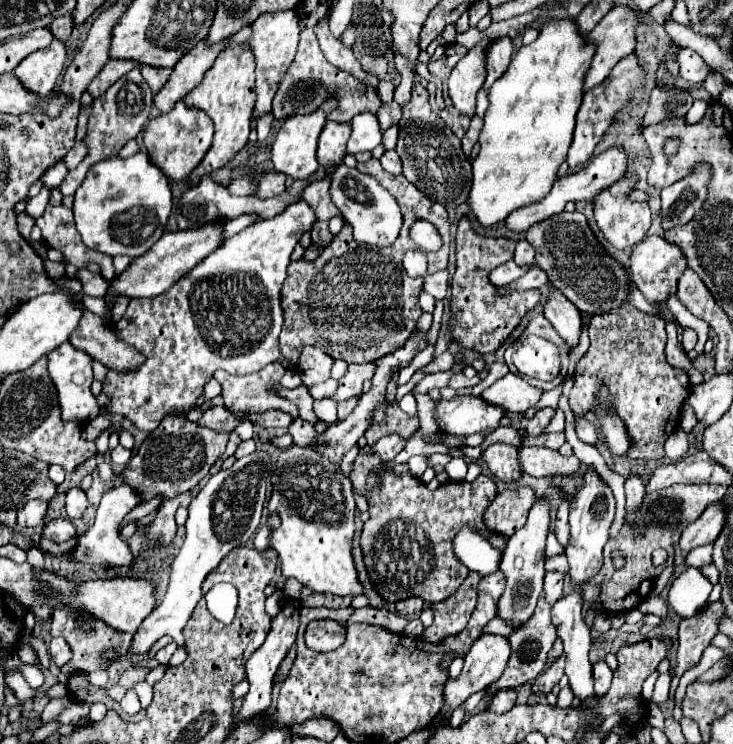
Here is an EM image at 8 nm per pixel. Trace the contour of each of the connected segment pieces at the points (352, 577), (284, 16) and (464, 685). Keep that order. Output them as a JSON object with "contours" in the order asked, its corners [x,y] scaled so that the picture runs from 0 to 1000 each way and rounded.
{"contours":[[[[398,597],[374,621],[368,648],[371,667],[366,675],[366,691],[382,694],[382,707],[368,710],[366,704],[357,704],[347,722],[349,739],[357,742],[374,737],[382,750],[385,772],[390,777],[404,777],[431,796],[488,801],[494,788],[488,785],[480,755],[486,675],[477,645],[464,626],[456,626],[428,602]]],[[[404,16],[360,19],[360,22],[349,24],[349,30],[341,38],[344,38],[344,48],[336,54],[336,62],[344,67],[347,83],[349,83],[349,145],[347,145],[341,169],[349,172],[349,161],[371,148],[368,140],[377,126],[377,116],[401,81],[407,51],[409,51],[409,43],[407,43],[409,38],[407,38]]],[[[660,852],[655,855],[641,876],[636,879],[636,890],[633,890],[633,901],[625,911],[611,911],[606,919],[606,949],[600,954],[600,960],[592,965],[589,973],[600,970],[603,965],[608,965],[611,957],[619,957],[638,935],[644,935],[647,930],[658,930],[666,919],[677,917],[677,911],[682,911],[682,906],[688,903],[688,895],[693,892],[693,860],[690,855],[671,855],[671,852]]]]}

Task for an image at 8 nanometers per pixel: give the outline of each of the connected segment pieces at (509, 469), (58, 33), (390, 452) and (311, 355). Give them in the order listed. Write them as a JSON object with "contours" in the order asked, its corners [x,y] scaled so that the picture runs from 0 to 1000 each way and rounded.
{"contours":[[[[679,594],[679,597],[666,599],[658,608],[658,618],[668,629],[668,634],[677,645],[685,645],[685,648],[696,651],[696,648],[709,645],[709,640],[715,637],[707,605],[709,605],[707,599]]],[[[87,19],[87,22],[82,22],[82,24],[74,24],[74,30],[71,30],[65,38],[68,38],[68,43],[74,46],[74,51],[79,51],[79,54],[93,54],[93,48],[95,48],[95,43],[98,43],[98,24],[95,24],[95,19]]],[[[527,586],[527,589],[521,589],[513,599],[499,599],[499,602],[494,602],[491,608],[494,610],[505,610],[505,608],[510,608],[510,610],[516,610],[521,618],[536,618],[551,602],[551,591],[548,589],[543,589],[543,586]]],[[[415,465],[409,473],[409,484],[404,489],[404,497],[409,500],[412,516],[426,519],[434,513],[442,513],[450,508],[450,495],[453,495],[453,481],[428,465]]]]}

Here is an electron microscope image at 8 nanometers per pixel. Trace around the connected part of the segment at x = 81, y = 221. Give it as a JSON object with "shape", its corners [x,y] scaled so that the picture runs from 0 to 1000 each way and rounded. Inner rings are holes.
{"shape":[[[196,204],[177,212],[153,210],[128,220],[101,261],[101,296],[112,325],[147,344],[194,344],[224,315],[235,282],[229,239]]]}

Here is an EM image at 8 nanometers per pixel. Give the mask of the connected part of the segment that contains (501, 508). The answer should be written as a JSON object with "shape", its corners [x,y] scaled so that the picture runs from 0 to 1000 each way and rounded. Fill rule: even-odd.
{"shape":[[[701,651],[690,656],[660,685],[660,707],[677,718],[698,720],[718,704],[720,688],[729,677],[729,661],[720,653]]]}

